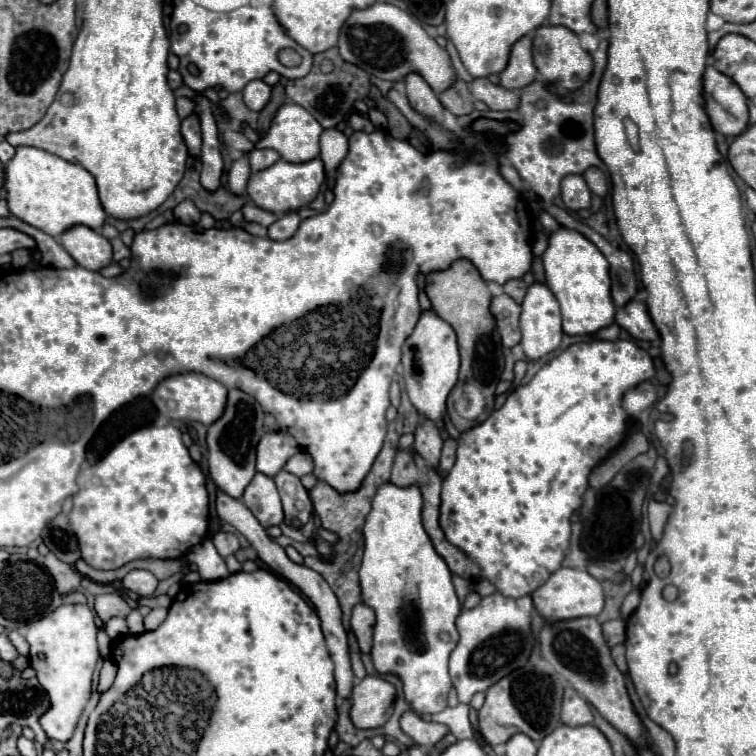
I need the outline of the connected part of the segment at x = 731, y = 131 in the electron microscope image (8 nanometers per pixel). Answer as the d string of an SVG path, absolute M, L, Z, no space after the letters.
M707 67L703 73L703 97L705 111L717 133L735 137L747 127L747 97L731 77L715 67Z

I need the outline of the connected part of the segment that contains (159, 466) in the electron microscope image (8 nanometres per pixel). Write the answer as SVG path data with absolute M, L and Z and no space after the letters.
M151 425L151 427L143 427L143 429L127 435L99 463L83 467L79 471L79 477L77 477L77 485L79 485L79 491L73 495L73 507L71 507L71 513L69 513L69 523L71 523L73 535L77 537L77 543L79 543L79 549L81 549L81 559L95 569L119 569L125 563L135 561L135 559L177 559L177 557L183 557L193 545L199 545L207 535L209 491L205 487L205 475L203 475L201 467L192 460L188 448L183 445L179 429L173 427L173 425L163 425L163 427L153 427Z

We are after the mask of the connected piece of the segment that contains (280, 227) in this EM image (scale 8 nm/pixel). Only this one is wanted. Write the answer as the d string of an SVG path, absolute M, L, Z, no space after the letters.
M295 211L279 217L279 219L269 227L269 239L277 239L277 241L289 239L289 237L297 231L299 223L301 223L301 219L299 219L299 215L297 215Z

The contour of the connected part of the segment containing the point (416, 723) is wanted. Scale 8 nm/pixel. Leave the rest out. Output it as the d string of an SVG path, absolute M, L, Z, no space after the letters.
M405 711L401 715L401 721L399 721L401 729L421 747L433 747L449 729L445 725L439 725L439 723L433 723L433 721L425 721L421 719L415 711Z

